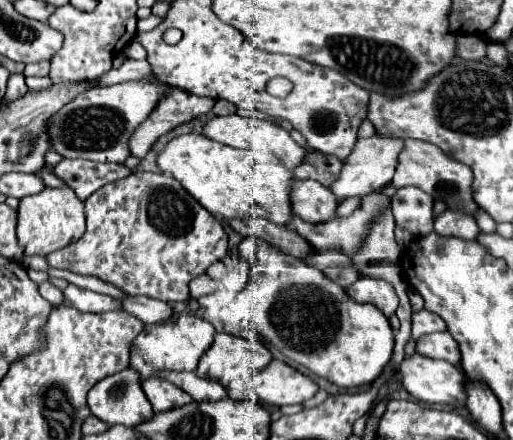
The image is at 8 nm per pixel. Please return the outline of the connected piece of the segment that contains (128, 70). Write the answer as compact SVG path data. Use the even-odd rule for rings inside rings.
M126 60L118 70L110 70L108 74L100 76L96 79L97 86L104 86L104 84L118 84L124 80L142 80L148 78L152 74L152 68L148 66L146 60Z

